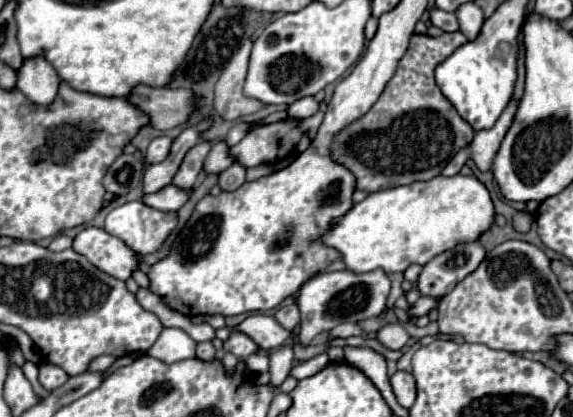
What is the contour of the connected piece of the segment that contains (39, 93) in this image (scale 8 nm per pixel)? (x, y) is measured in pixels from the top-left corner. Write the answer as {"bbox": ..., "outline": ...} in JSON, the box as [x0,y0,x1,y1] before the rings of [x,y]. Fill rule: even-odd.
{"bbox":[18,57,60,105],"outline":[[[44,57],[26,59],[18,71],[18,89],[36,105],[48,105],[58,95],[60,77]]]}

